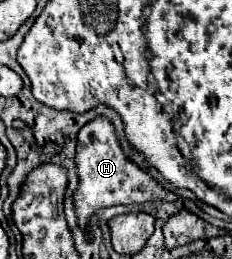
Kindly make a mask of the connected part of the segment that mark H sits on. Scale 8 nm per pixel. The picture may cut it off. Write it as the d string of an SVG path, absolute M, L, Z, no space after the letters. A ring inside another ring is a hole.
M106 116L88 122L78 132L76 166L78 166L80 186L74 194L74 204L76 204L76 214L80 218L80 226L86 226L88 218L94 212L108 208L112 204L144 204L144 202L174 198L174 192L164 190L158 180L154 180L146 170L138 168L132 160L128 160L128 156L120 148L114 126Z

